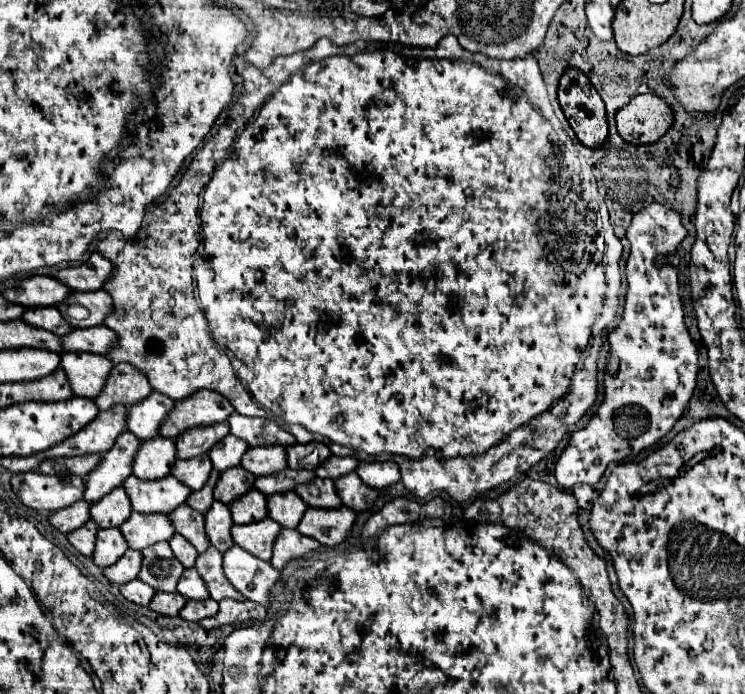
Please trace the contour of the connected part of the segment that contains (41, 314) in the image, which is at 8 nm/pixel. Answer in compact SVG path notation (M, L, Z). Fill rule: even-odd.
M35 307L35 309L25 309L25 313L21 315L23 321L27 321L29 325L37 325L39 329L47 329L59 337L67 335L69 331L73 331L71 325L67 325L67 321L63 321L61 313L57 307Z

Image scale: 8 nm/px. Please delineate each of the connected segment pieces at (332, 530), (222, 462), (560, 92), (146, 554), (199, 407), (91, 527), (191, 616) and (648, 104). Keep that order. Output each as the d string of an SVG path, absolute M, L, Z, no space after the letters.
M341 505L339 509L309 507L297 525L297 531L317 539L321 545L339 545L351 531L355 513Z
M225 435L211 451L209 451L209 459L213 463L213 467L217 471L223 469L231 469L231 467L239 467L239 461L243 457L243 453L249 447L245 445L243 439L235 437L235 435Z
M575 67L565 69L565 73L559 79L559 89L557 89L557 99L559 105L569 121L569 125L573 127L575 135L579 137L579 141L587 147L599 147L603 145L603 141L607 139L607 117L605 117L605 105L599 97L599 93L595 91L595 87L591 85L591 81Z
M167 541L151 545L141 551L143 563L139 571L139 579L151 585L155 591L175 591L175 585L183 573L183 565L179 565L177 557Z
M201 389L189 395L187 399L175 403L173 411L161 423L159 435L175 439L185 429L227 421L227 417L233 411L235 411L233 405L223 395L209 389Z
M87 521L85 525L81 525L79 529L75 529L75 531L71 531L69 535L67 535L67 539L69 539L69 543L81 553L81 555L85 555L85 557L91 557L91 553L93 553L93 549L95 549L95 533L97 533L97 525L95 525L95 521Z
M205 599L205 601L187 601L185 607L179 611L179 617L187 619L187 621L201 621L205 617L211 617L219 611L217 601L213 599Z
M637 95L615 115L617 133L627 143L655 143L673 125L671 107L657 95Z

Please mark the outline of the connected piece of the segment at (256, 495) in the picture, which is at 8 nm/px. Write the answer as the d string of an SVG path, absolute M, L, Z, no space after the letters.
M251 489L243 497L239 497L235 503L231 503L229 509L237 525L259 521L267 517L267 497L263 497L263 493L259 493L257 489Z

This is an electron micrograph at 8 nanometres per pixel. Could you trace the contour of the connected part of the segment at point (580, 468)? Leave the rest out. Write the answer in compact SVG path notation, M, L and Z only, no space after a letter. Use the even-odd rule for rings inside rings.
M651 203L637 215L627 229L627 239L631 243L631 253L627 257L627 295L625 295L625 311L619 325L613 333L607 335L611 355L619 359L617 373L606 374L603 381L604 399L585 425L585 429L573 431L567 447L555 465L555 477L561 487L573 487L577 483L595 485L609 463L623 461L625 457L639 455L645 447L655 445L683 415L685 405L689 403L695 379L697 379L697 347L689 337L689 331L683 321L683 307L679 299L679 281L677 269L669 263L669 257L677 251L679 243L687 237L687 229L681 221L679 211L665 209L661 203Z

